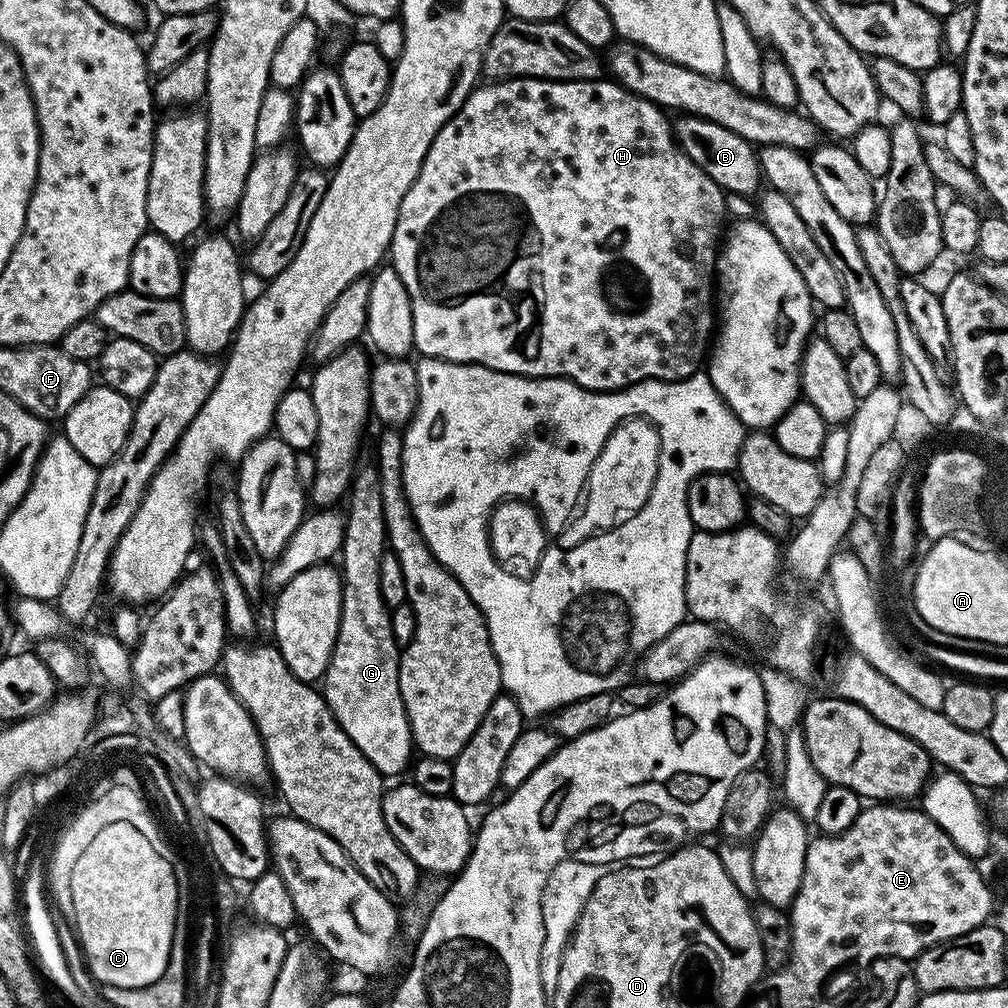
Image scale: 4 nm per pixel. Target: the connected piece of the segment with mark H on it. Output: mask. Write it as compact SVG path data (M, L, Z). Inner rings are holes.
M514 77L495 82L484 82L473 88L464 105L452 116L451 120L445 122L442 130L438 130L438 134L422 162L418 178L410 186L410 190L406 190L406 198L402 198L398 222L394 226L392 235L390 264L396 269L398 278L402 278L402 282L410 294L412 317L414 318L412 342L415 351L417 353L420 351L421 357L432 356L435 360L449 360L455 364L481 364L496 372L509 372L515 376L573 380L578 386L588 388L591 392L619 392L620 389L628 388L631 384L641 384L643 380L684 380L687 376L693 376L695 372L701 371L710 352L710 341L714 336L714 277L716 276L718 245L722 240L720 227L724 224L726 192L677 147L677 143L673 139L669 117L664 116L667 115L658 105L651 104L649 100L643 100L641 96L636 96L632 92L627 92L621 84L608 78L580 81Z

